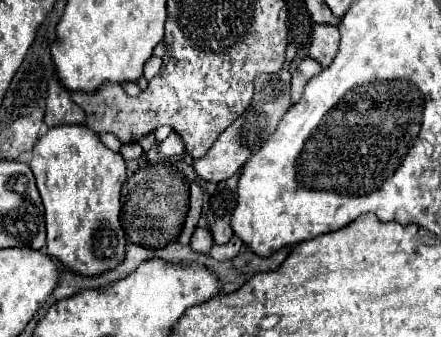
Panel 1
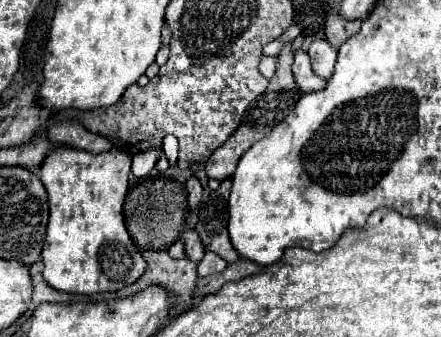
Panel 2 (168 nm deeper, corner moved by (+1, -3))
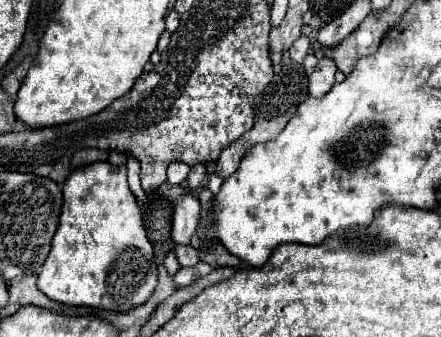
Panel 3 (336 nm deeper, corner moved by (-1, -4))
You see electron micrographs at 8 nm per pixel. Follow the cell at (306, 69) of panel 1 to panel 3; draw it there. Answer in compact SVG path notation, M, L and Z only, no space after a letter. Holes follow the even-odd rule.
M298 37L292 47L290 47L290 57L294 63L302 63L304 57L308 55L308 49L310 49L310 39L308 37Z

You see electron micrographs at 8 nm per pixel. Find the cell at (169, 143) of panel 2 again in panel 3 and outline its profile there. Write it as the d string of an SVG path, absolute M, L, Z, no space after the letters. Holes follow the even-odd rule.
M178 161L170 163L170 167L168 167L168 183L180 185L188 177L188 171L190 171L190 167L186 163L178 163Z

